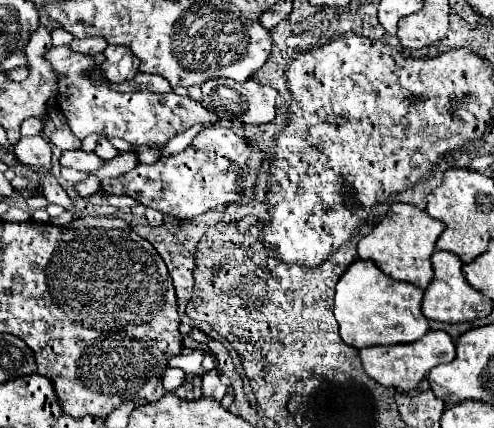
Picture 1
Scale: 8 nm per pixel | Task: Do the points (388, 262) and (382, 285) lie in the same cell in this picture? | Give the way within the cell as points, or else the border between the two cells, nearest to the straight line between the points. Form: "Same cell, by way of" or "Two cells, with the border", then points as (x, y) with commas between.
Two cells, with the border (358, 259), (373, 260), (387, 276), (391, 276), (395, 280), (415, 284), (415, 286), (422, 288), (424, 291)

